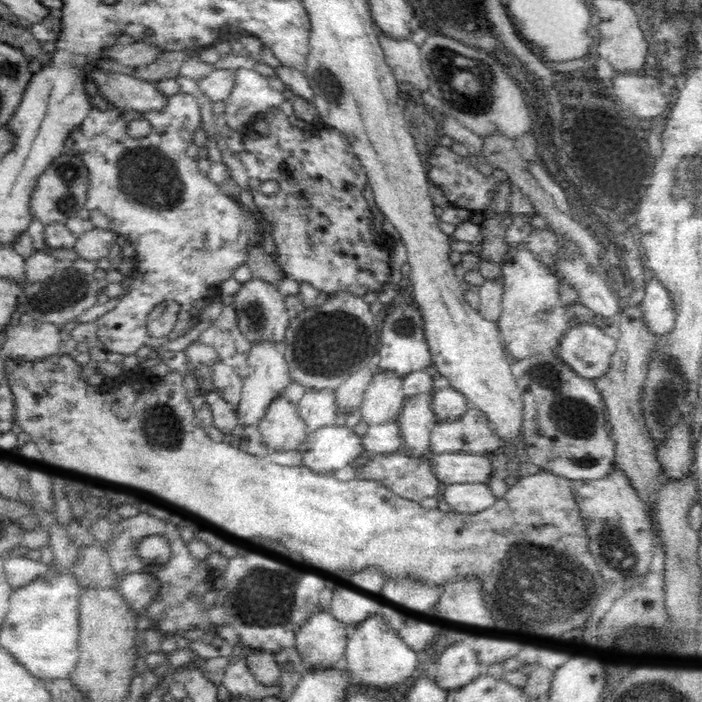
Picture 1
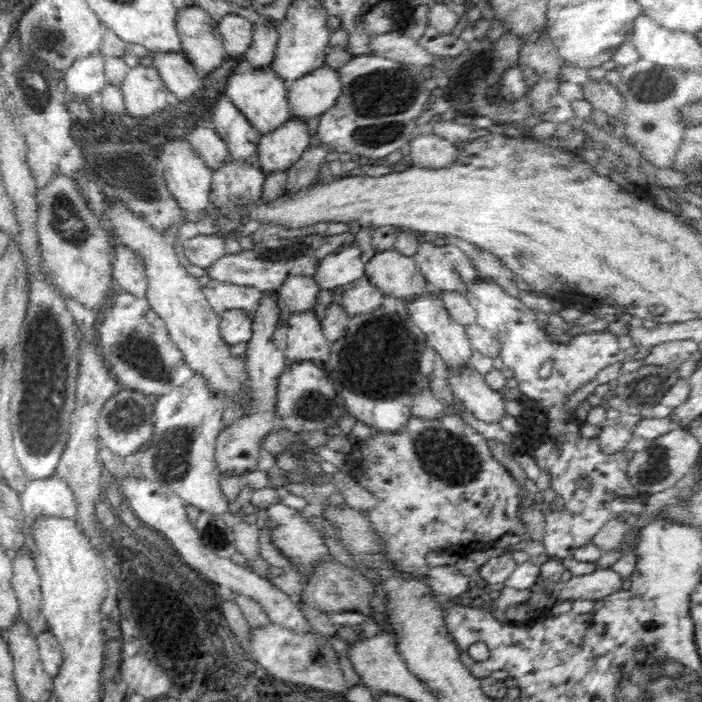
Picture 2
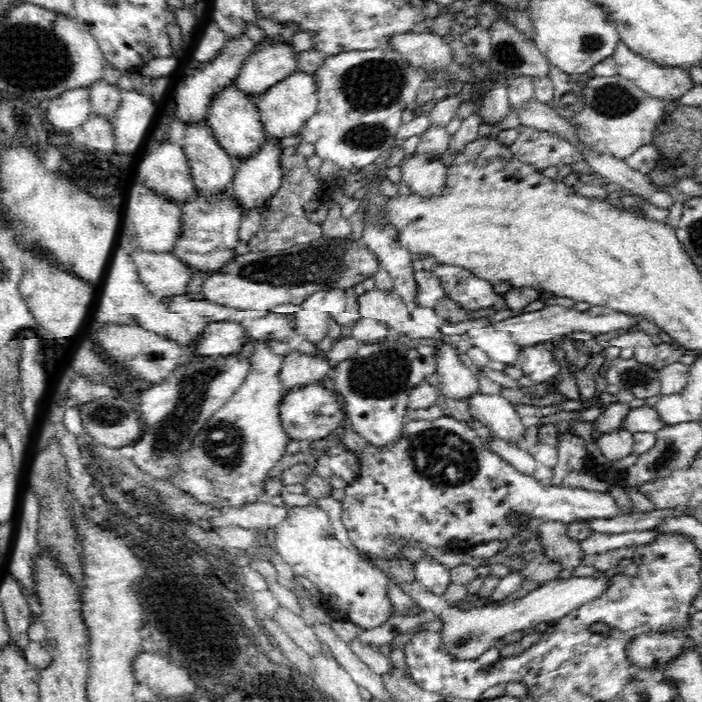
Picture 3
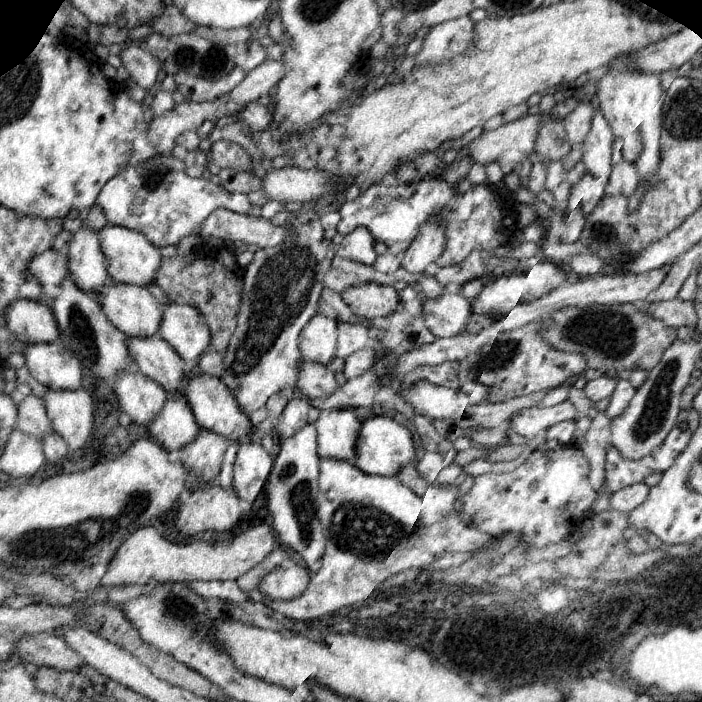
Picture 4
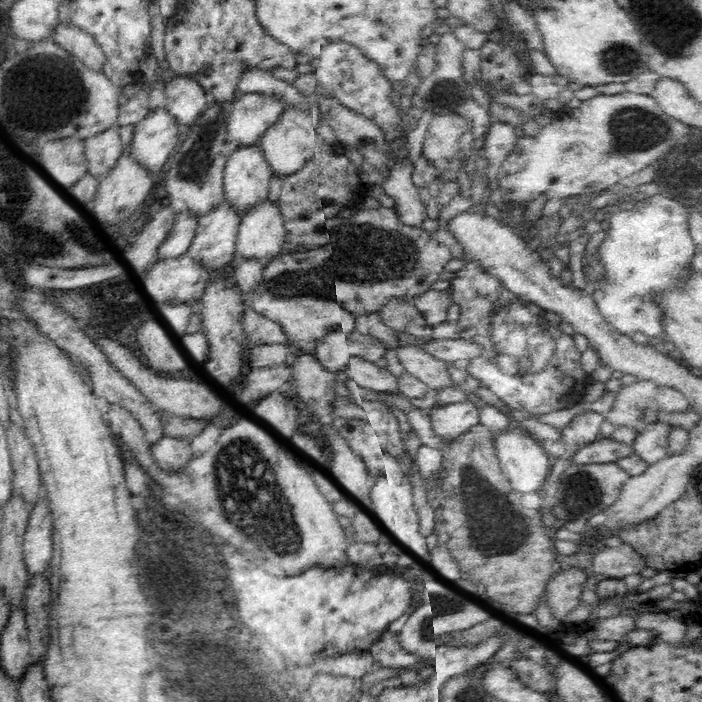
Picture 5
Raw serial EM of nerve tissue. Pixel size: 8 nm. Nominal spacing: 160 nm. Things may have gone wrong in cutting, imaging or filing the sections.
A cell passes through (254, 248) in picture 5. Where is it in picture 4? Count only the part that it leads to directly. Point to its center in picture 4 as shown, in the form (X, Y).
(186, 330)

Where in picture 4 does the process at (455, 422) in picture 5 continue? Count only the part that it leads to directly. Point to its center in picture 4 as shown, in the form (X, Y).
(449, 316)

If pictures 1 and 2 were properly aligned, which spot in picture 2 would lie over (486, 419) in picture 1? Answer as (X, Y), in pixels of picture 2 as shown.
(202, 318)

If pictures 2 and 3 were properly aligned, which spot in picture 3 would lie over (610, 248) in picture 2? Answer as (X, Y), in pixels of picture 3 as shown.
(559, 233)

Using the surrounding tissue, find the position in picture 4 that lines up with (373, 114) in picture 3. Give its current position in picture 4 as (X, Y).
(172, 192)

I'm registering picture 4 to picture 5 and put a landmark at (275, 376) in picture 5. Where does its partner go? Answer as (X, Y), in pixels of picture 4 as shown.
(314, 420)

